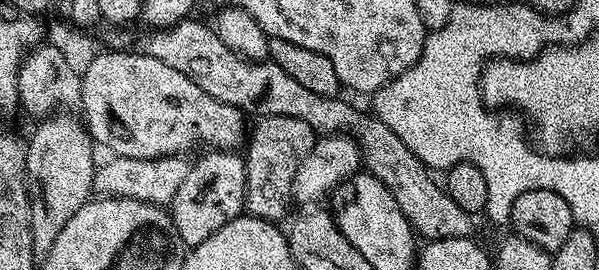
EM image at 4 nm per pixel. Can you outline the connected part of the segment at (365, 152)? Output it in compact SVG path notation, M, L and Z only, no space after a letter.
M196 17L183 19L172 27L152 29L144 34L148 35L134 43L135 50L142 55L158 57L158 61L170 65L170 69L178 69L178 73L186 73L186 77L190 77L194 85L206 89L210 97L226 105L234 105L252 117L298 117L298 121L306 121L306 125L310 125L310 129L320 137L347 135L355 139L360 146L363 170L378 177L378 181L382 181L382 185L386 185L386 189L394 193L398 209L402 209L417 236L425 235L423 238L431 241L466 239L473 234L473 216L454 205L443 186L437 180L436 183L432 180L434 175L430 168L378 116L367 110L359 111L336 95L310 93L310 89L298 85L294 77L289 77L283 69L278 69L276 63L243 59L218 38L209 24L207 27L206 24L199 23Z

